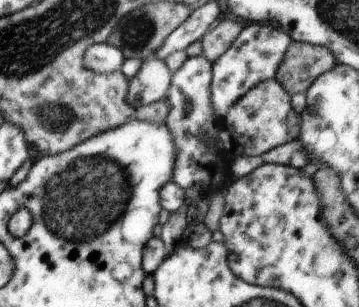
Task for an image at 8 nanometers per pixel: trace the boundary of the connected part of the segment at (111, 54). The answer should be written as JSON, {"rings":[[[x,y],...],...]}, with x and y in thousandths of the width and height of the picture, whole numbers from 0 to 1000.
{"rings":[[[301,140],[256,143],[234,169],[234,215],[273,241],[334,231],[351,192],[334,156]]]}

